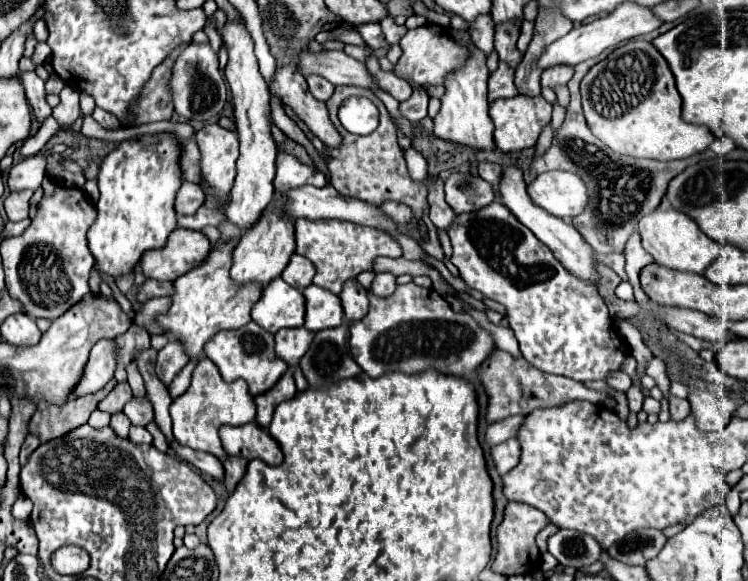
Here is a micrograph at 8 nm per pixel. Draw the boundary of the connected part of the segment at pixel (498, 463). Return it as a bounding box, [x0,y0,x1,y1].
[491,439,519,475]

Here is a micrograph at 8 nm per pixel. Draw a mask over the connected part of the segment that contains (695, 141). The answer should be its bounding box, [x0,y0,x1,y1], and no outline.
[581,39,715,161]

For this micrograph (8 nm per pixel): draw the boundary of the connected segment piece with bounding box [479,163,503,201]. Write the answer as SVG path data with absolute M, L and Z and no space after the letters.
M479 163L479 175L487 183L491 183L497 201L501 201L501 193L499 193L499 183L501 183L501 175L503 175L501 165L497 165L497 163Z

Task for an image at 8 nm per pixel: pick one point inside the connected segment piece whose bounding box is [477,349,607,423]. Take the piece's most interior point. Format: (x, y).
(514, 388)

